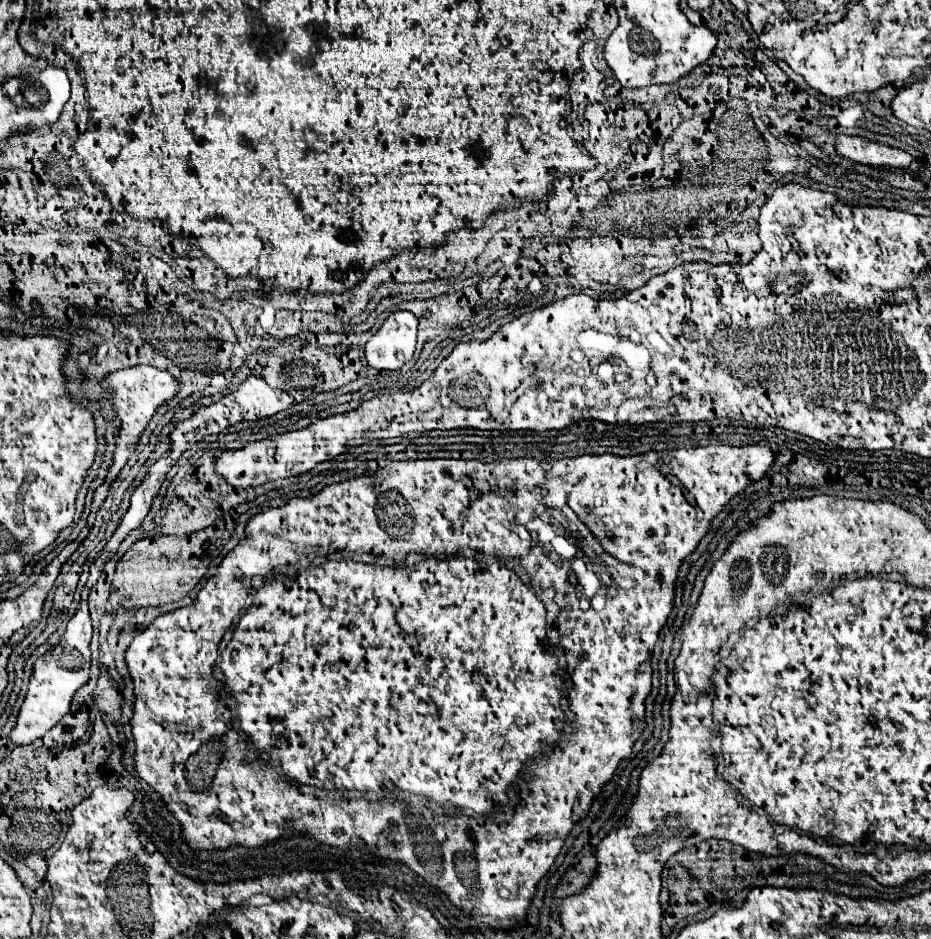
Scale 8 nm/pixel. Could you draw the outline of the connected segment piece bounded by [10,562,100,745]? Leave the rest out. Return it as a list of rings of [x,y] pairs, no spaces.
[[[97,563],[90,565],[88,583],[82,591],[82,601],[76,611],[76,615],[70,619],[66,633],[62,635],[60,643],[40,655],[34,663],[34,673],[30,679],[30,687],[26,693],[26,699],[22,703],[18,723],[10,731],[10,739],[16,745],[28,745],[34,739],[42,737],[46,731],[50,731],[68,711],[74,699],[74,693],[90,681],[90,639],[92,639],[92,621],[88,611],[88,595],[100,576],[100,566]]]

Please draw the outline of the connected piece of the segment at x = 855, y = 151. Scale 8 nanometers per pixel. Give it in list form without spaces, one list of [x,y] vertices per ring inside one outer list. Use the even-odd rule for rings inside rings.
[[[836,135],[836,151],[846,159],[852,159],[864,165],[908,167],[912,161],[912,155],[908,155],[906,151],[890,149],[886,145],[880,145],[862,137],[848,137],[848,135]]]

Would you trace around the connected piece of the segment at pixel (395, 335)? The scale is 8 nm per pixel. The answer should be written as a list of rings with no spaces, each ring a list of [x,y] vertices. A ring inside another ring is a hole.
[[[410,311],[392,313],[366,343],[366,359],[374,369],[400,369],[414,355],[418,319]]]

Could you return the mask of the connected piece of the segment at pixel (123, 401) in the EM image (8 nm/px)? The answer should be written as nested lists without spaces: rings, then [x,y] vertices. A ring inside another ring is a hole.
[[[138,365],[138,367],[130,367],[130,369],[120,369],[116,373],[110,373],[104,381],[102,381],[102,389],[112,389],[114,391],[114,407],[118,411],[118,419],[120,419],[120,429],[118,429],[118,435],[116,435],[116,453],[114,453],[114,463],[108,471],[108,477],[106,477],[106,483],[102,487],[98,487],[96,491],[96,497],[93,498],[91,504],[91,512],[87,519],[87,525],[94,525],[96,520],[96,514],[99,511],[104,499],[106,499],[106,493],[110,489],[110,483],[118,477],[118,473],[122,471],[122,467],[126,465],[128,457],[134,453],[136,445],[138,445],[138,439],[140,435],[144,433],[144,429],[148,427],[148,421],[152,419],[152,415],[156,413],[156,409],[160,405],[164,405],[166,401],[174,399],[180,391],[180,383],[178,379],[174,379],[168,371],[160,371],[156,367],[148,367],[148,365]]]

